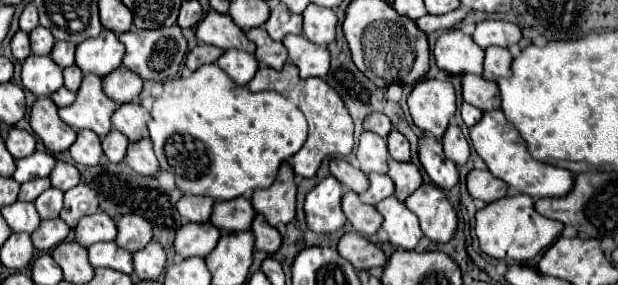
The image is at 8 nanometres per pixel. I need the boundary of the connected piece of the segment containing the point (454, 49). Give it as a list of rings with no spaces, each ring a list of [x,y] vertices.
[[[461,29],[443,31],[435,41],[435,61],[437,67],[449,75],[477,73],[483,71],[483,49],[465,35]]]

